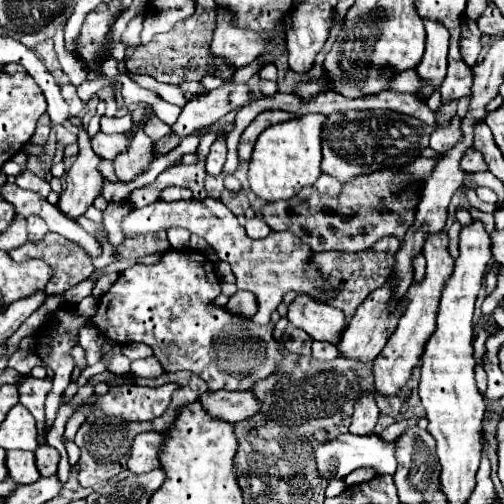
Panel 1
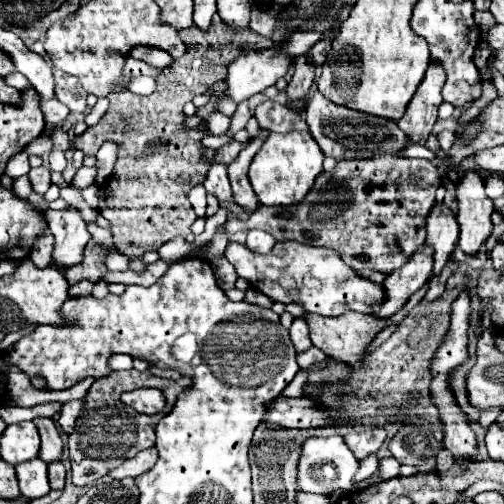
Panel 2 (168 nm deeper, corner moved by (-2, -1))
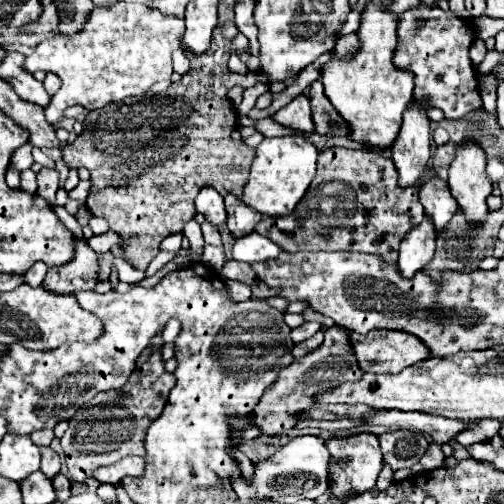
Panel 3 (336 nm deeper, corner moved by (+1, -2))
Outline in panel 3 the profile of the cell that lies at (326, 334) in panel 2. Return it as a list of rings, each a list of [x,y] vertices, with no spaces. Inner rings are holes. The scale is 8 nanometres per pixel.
[[[347,330],[347,336],[351,340],[353,354],[355,354],[355,358],[357,358],[357,362],[359,362],[363,372],[399,374],[407,366],[429,358],[429,348],[419,338],[415,338],[409,332],[401,332],[401,330],[371,330],[367,334],[359,334],[359,332],[353,332],[353,330]]]

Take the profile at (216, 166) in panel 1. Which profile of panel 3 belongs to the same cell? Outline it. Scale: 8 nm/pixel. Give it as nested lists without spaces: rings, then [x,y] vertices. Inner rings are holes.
[[[205,186],[199,190],[199,196],[195,200],[195,206],[197,206],[197,212],[201,212],[211,224],[215,226],[221,226],[225,222],[225,204],[223,204],[223,196],[211,188],[211,186]]]

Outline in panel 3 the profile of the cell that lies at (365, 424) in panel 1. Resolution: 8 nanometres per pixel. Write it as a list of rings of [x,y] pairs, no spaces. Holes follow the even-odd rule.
[[[363,432],[363,434],[343,436],[343,438],[333,436],[327,440],[327,448],[331,448],[331,456],[335,456],[335,468],[331,468],[331,472],[335,472],[335,484],[331,486],[333,496],[343,496],[349,490],[355,490],[361,494],[375,486],[375,480],[383,466],[381,446],[379,446],[379,438],[375,434]]]

